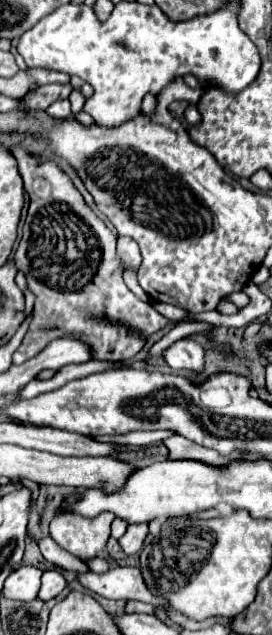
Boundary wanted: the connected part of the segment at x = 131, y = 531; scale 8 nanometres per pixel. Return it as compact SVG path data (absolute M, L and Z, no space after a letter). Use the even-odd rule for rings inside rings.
M130 524L124 538L122 538L122 550L126 554L136 554L144 546L144 538L148 536L148 524Z

